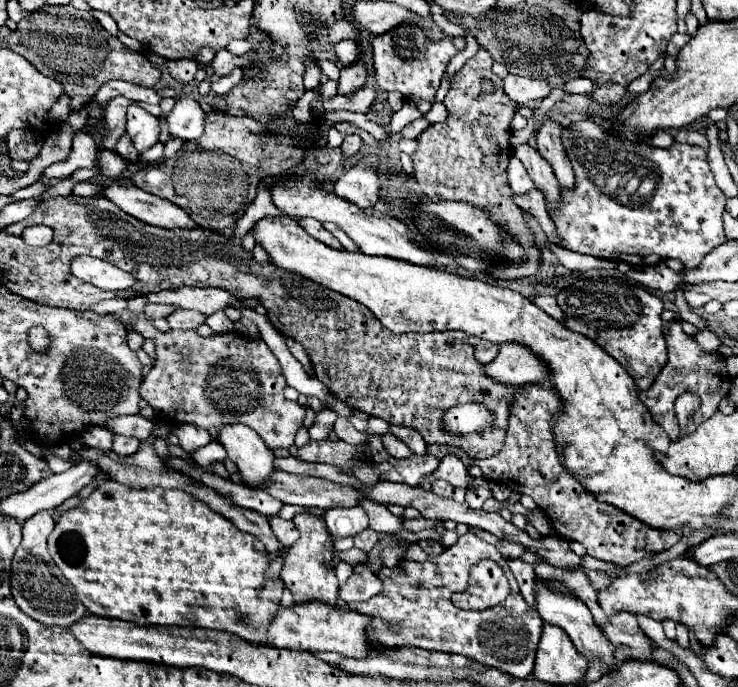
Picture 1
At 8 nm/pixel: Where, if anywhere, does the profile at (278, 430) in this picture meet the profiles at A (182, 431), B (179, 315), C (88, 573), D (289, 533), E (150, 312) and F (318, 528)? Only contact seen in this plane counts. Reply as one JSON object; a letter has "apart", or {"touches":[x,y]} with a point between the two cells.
{"A":{"touches":[195,426]},"B":{"touches":[183,330]},"C":"apart","D":"apart","E":{"touches":[143,312]},"F":"apart"}

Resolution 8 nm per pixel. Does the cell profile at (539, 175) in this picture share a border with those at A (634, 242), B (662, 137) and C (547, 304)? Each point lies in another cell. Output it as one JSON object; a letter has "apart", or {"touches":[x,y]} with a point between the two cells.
{"A":{"touches":[557,201]},"B":"apart","C":"apart"}

